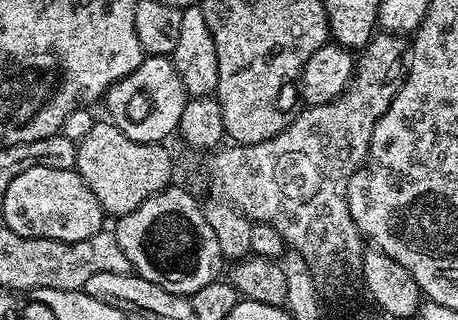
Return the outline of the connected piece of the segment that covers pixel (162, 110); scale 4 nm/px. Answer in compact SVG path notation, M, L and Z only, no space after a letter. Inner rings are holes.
M145 55L138 70L126 74L126 78L108 88L102 97L102 105L108 111L107 119L122 130L126 138L134 138L134 142L159 144L179 129L182 110L188 99L190 97L182 86L182 78L178 78L178 70L174 70L171 59Z

